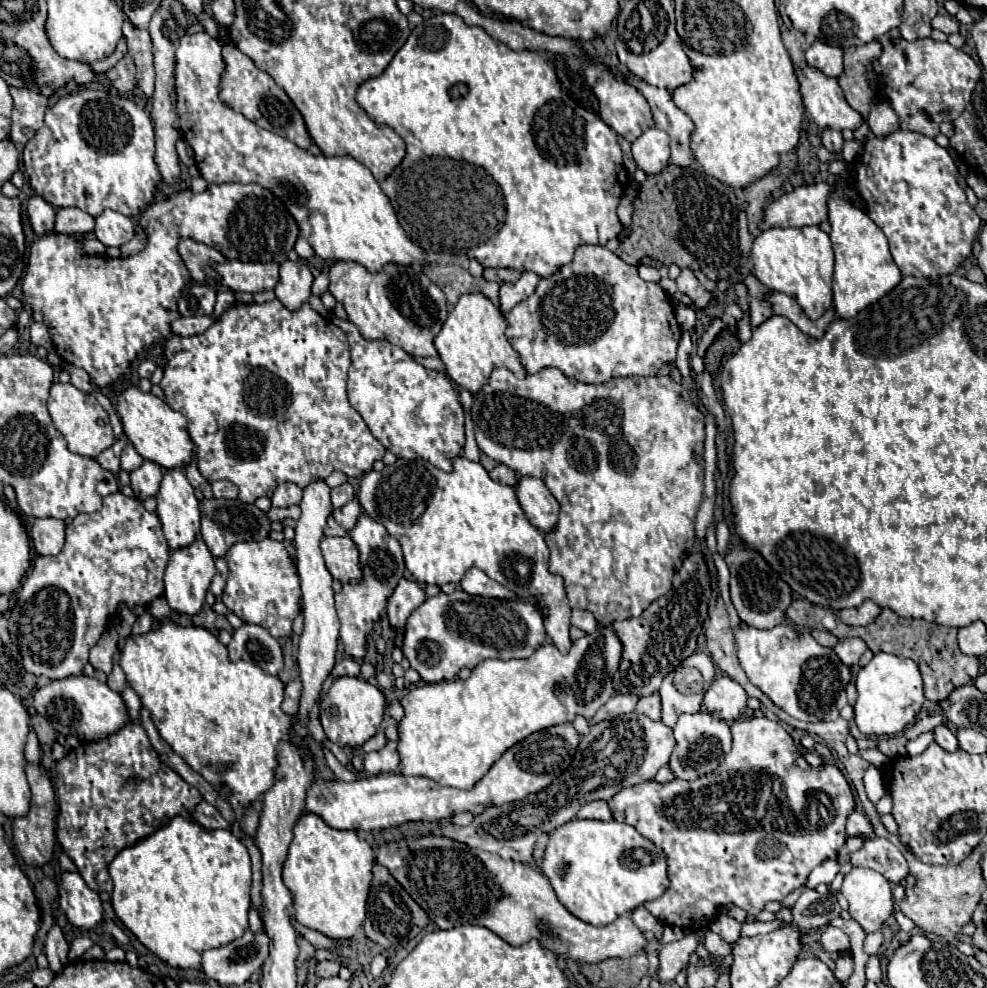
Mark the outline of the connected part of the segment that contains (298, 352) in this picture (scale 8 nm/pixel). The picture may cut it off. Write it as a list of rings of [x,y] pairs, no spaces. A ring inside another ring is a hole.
[[[279,299],[249,305],[235,303],[205,333],[167,339],[165,357],[165,375],[159,385],[165,391],[167,405],[187,417],[201,475],[209,483],[219,479],[235,483],[241,503],[253,503],[287,481],[305,489],[313,481],[327,479],[333,471],[359,479],[385,455],[385,447],[371,435],[363,417],[347,401],[345,387],[351,359],[345,333],[315,313],[309,303],[297,311],[283,307]]]

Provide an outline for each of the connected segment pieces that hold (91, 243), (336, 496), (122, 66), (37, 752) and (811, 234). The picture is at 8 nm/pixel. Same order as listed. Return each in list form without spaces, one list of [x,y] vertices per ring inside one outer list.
[[[83,237],[81,247],[83,247],[85,255],[103,255],[105,253],[105,245],[101,241],[97,241],[95,237]]]
[[[343,483],[335,489],[331,489],[331,501],[333,501],[333,507],[343,507],[345,503],[349,503],[355,495],[355,489],[349,485],[349,483]]]
[[[129,55],[123,57],[115,67],[111,67],[111,69],[107,71],[107,77],[115,83],[115,87],[117,87],[121,93],[131,91],[131,89],[137,85],[133,59],[129,59]]]
[[[30,731],[27,736],[27,742],[25,746],[25,758],[27,762],[33,763],[35,765],[40,764],[41,749],[34,731]]]
[[[771,227],[755,237],[751,247],[755,277],[771,291],[781,291],[793,297],[809,319],[819,319],[831,309],[831,277],[833,277],[833,247],[831,239],[819,227]]]

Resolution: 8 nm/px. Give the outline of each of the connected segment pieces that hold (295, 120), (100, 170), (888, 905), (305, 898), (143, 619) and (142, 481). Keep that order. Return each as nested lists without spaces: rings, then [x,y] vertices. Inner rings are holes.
[[[231,43],[223,45],[223,63],[225,63],[225,69],[223,69],[221,81],[219,81],[219,99],[227,107],[245,115],[249,121],[257,123],[261,129],[273,131],[273,133],[289,139],[291,143],[295,143],[301,149],[307,149],[311,145],[311,139],[309,139],[309,133],[305,131],[301,113],[295,109],[295,105],[291,103],[287,93],[265,71],[257,69],[255,63]]]
[[[83,87],[61,97],[53,107],[47,109],[43,127],[25,145],[23,165],[35,195],[43,197],[55,209],[77,207],[93,217],[101,215],[105,209],[113,209],[131,219],[139,219],[141,213],[153,203],[157,183],[161,181],[153,155],[153,123],[145,109],[127,97],[119,97],[103,89]]]
[[[853,867],[841,887],[841,895],[849,903],[851,917],[865,933],[875,933],[893,913],[891,883],[877,871]]]
[[[313,813],[301,815],[293,827],[293,841],[289,847],[287,861],[283,865],[283,881],[293,891],[293,897],[295,897],[293,913],[297,923],[313,931],[319,931],[333,941],[353,939],[365,923],[367,895],[369,895],[369,885],[373,879],[373,873],[371,873],[373,865],[375,865],[375,853],[371,845],[359,835],[355,835],[355,831],[331,829],[319,815],[313,815]]]
[[[145,613],[145,615],[141,615],[139,619],[137,619],[137,623],[133,625],[133,635],[143,635],[143,631],[149,631],[151,629],[151,623],[153,623],[153,617],[149,615],[149,613]]]
[[[143,461],[143,465],[131,473],[131,489],[139,501],[153,497],[161,483],[163,469],[153,461]]]

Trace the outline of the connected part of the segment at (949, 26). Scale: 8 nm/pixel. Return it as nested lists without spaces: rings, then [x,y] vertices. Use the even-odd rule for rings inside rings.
[[[937,15],[937,17],[933,17],[931,27],[933,27],[933,29],[939,29],[939,31],[943,31],[943,33],[947,33],[947,35],[959,31],[957,19],[955,19],[955,17],[949,17],[949,15]]]

